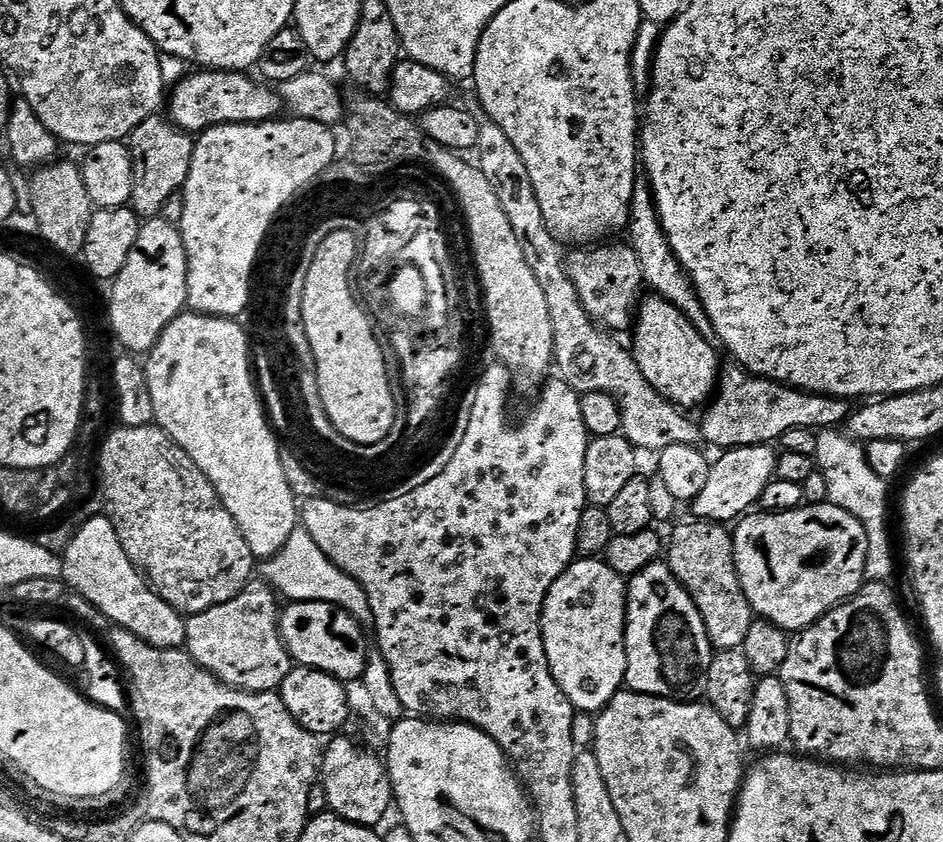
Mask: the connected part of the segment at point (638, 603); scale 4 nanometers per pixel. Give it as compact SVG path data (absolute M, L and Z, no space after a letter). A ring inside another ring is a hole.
M657 562L646 566L646 570L642 570L638 575L631 577L626 584L626 619L624 622L624 645L626 646L626 674L624 675L624 683L627 691L641 692L647 696L666 696L669 698L688 698L691 692L701 691L702 685L708 678L708 667L714 655L712 641L708 638L708 631L704 625L702 614L698 610L698 606L694 602L694 598L683 585L680 584L680 579L672 572L672 567L667 562Z

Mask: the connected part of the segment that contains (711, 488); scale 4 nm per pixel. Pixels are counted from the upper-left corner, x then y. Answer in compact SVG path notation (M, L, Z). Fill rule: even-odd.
M751 444L745 448L725 451L720 461L715 461L710 470L710 479L702 494L690 502L697 521L727 525L751 513L759 505L762 494L773 480L777 479L778 452L772 444ZM753 507L753 508L752 508Z

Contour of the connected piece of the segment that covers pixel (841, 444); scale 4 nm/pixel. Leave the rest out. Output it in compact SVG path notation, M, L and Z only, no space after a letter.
M824 430L817 437L818 450L814 457L815 467L824 475L824 484L828 487L828 500L833 509L854 514L863 524L868 535L868 571L867 579L872 582L891 581L896 564L892 561L892 540L888 537L888 484L889 481L874 472L868 461L865 445L840 430Z

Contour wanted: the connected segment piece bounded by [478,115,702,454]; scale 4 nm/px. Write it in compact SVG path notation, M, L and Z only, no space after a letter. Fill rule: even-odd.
M481 115L479 121L478 153L489 169L496 168L492 185L500 195L502 210L506 210L506 218L510 218L510 226L514 226L514 234L518 234L522 242L526 262L530 262L530 270L534 270L534 278L538 278L546 293L546 302L550 305L556 350L554 364L558 372L560 368L559 375L575 392L605 392L612 396L620 406L622 435L638 450L644 451L645 448L648 452L659 454L670 446L699 445L702 440L699 423L695 419L687 420L684 417L687 415L681 409L658 394L658 390L646 382L646 374L642 374L635 355L629 349L627 352L616 341L619 339L605 331L585 310L572 275L568 272L566 252L560 249L561 241L548 228L542 206L538 206L538 198L532 192L532 179L518 150L514 150L506 134L491 118Z

